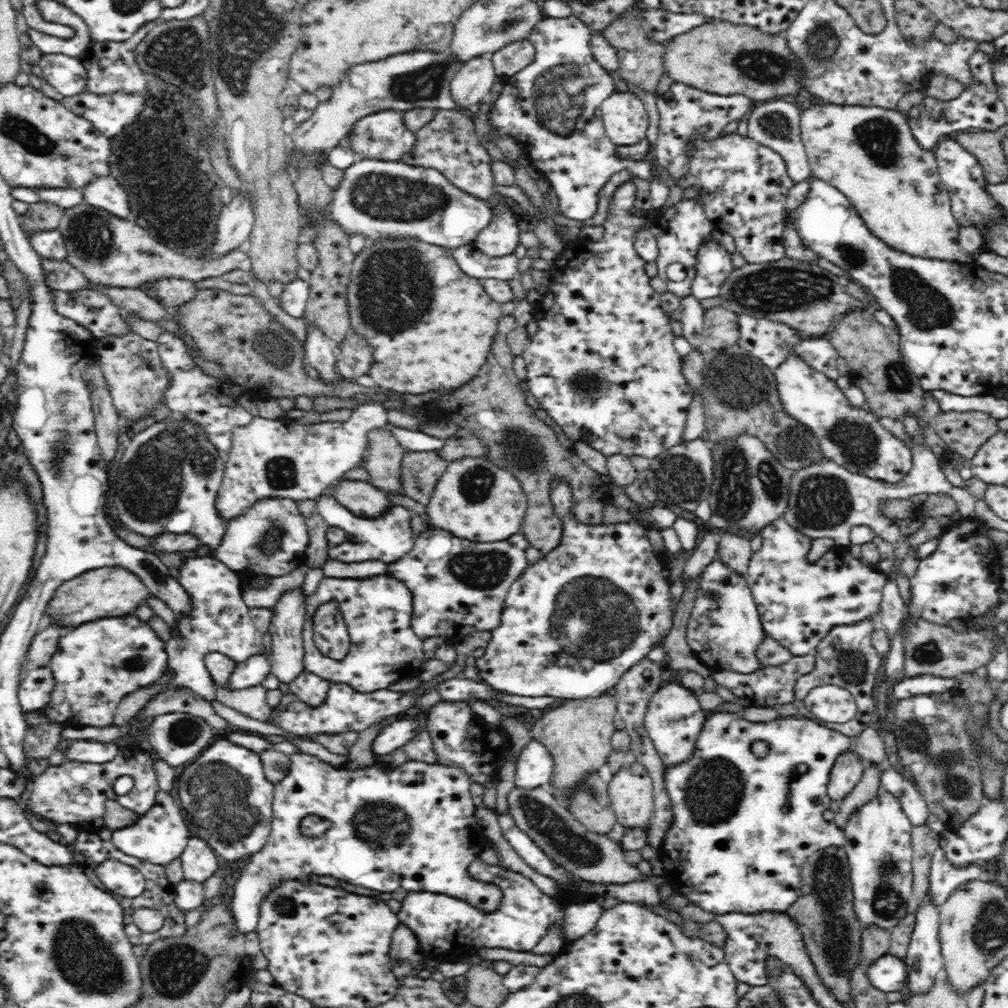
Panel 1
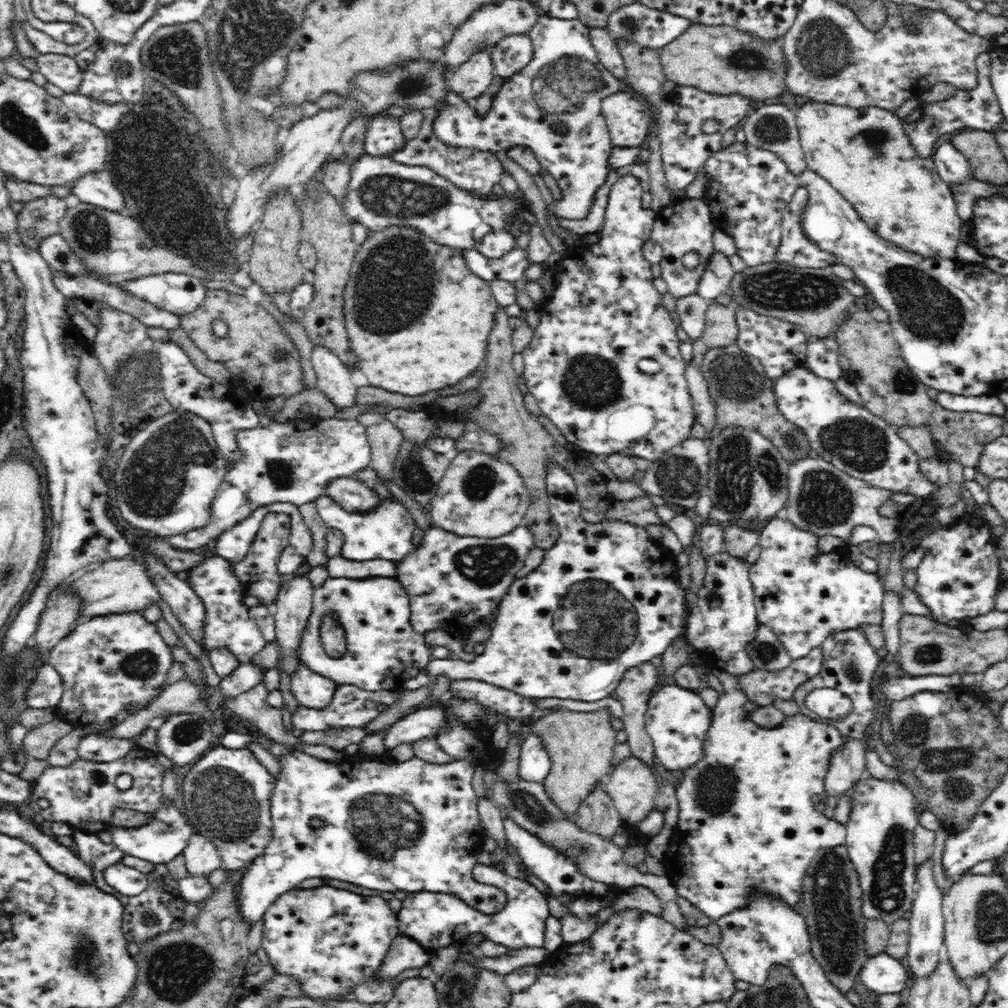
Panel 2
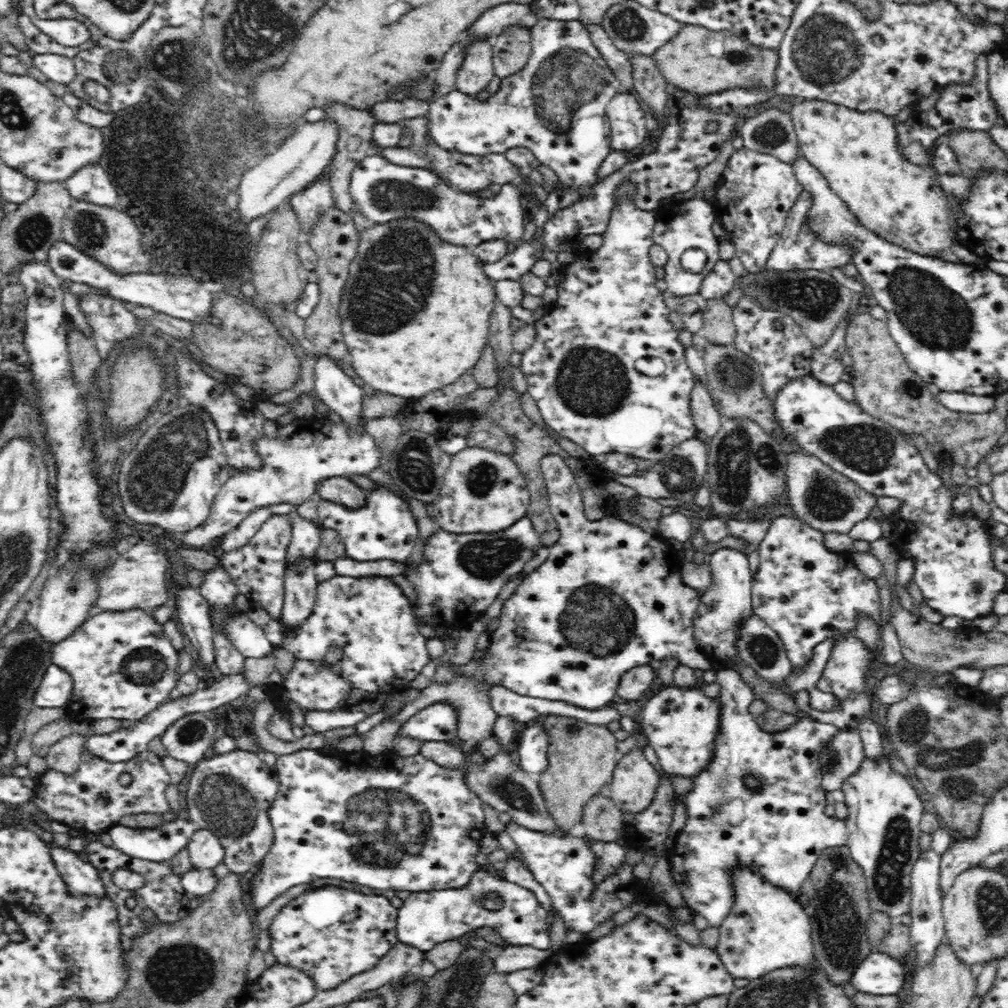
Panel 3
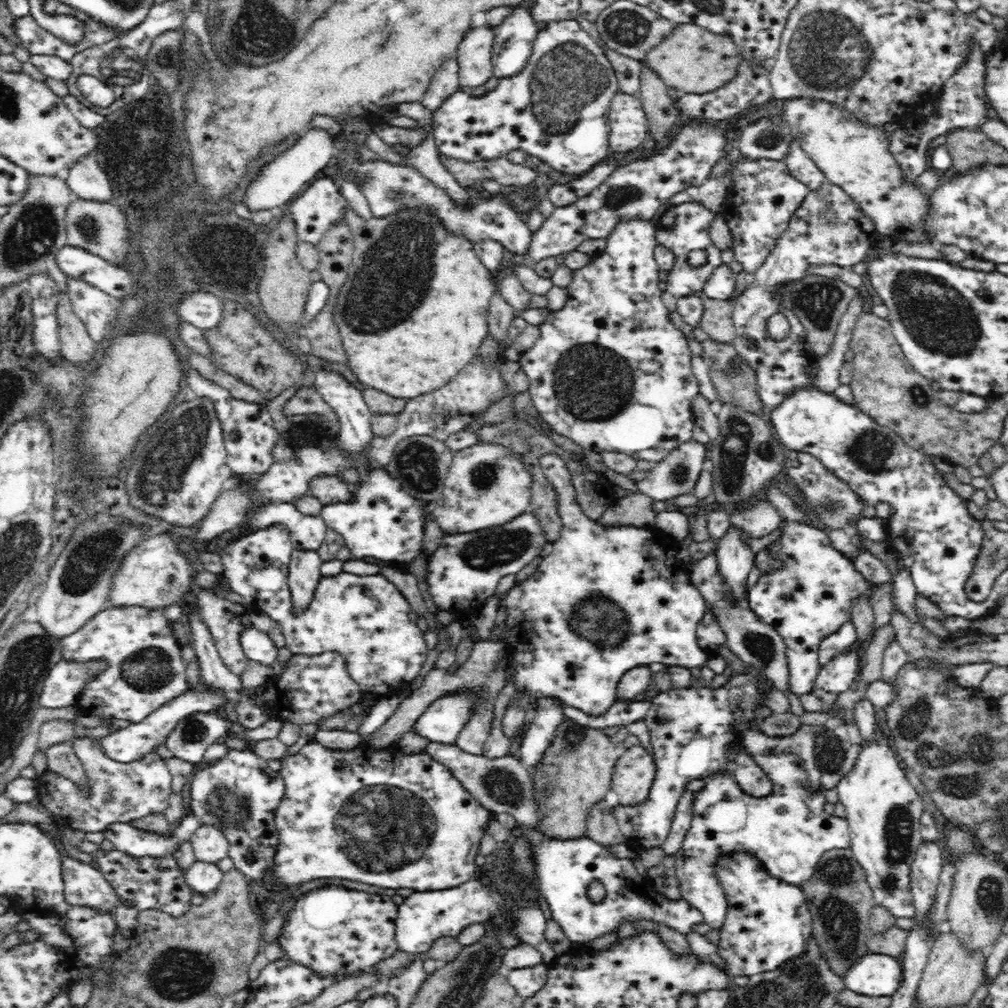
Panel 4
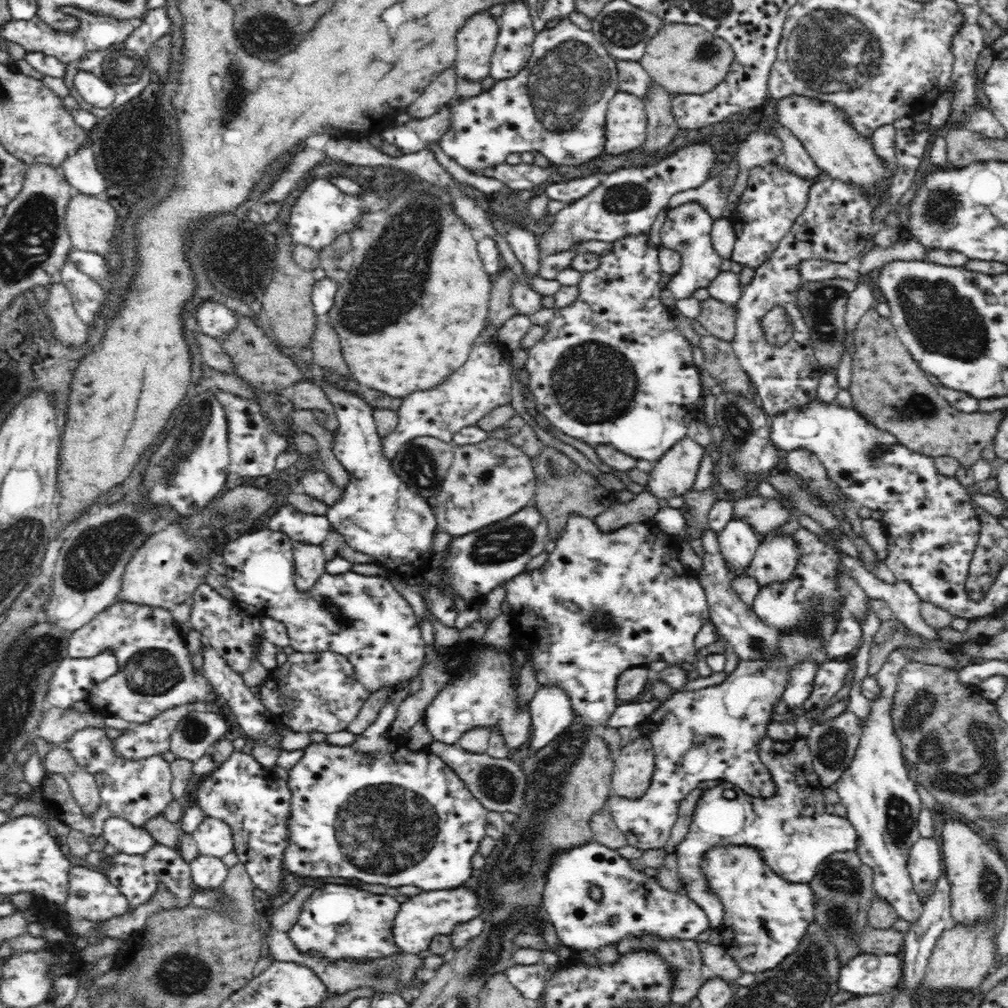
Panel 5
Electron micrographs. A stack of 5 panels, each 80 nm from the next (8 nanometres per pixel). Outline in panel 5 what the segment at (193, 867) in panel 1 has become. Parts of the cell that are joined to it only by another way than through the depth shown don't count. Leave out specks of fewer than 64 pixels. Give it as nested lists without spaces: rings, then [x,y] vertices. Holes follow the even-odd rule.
[[[206,817],[193,832],[198,854],[221,859],[233,851],[232,829],[214,817]]]

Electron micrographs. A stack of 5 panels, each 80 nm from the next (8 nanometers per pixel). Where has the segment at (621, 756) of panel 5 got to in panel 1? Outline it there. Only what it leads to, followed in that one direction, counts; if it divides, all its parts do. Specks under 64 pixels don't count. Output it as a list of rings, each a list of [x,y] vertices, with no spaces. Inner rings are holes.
[[[629,762],[609,782],[610,805],[624,828],[648,828],[654,810],[654,785],[646,767]]]

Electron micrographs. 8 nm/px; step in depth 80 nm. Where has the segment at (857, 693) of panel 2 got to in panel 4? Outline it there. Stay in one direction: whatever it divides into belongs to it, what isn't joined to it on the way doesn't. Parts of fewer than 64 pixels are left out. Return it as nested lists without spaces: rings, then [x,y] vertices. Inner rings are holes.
[[[854,644],[842,652],[838,652],[836,656],[832,657],[817,674],[817,679],[814,682],[813,689],[807,695],[801,695],[799,697],[800,706],[808,712],[815,713],[828,713],[828,715],[834,715],[834,722],[838,723],[854,723],[855,712],[852,708],[839,708],[835,704],[838,695],[844,692],[852,686],[856,685],[856,679],[860,678],[860,670],[862,668],[863,658],[863,646],[860,644]]]

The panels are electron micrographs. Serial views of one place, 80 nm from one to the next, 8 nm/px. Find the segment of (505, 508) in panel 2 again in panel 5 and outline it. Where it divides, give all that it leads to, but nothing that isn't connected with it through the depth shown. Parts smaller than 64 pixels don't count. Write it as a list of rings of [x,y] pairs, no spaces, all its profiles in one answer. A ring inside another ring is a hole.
[[[487,437],[482,442],[455,447],[454,458],[445,474],[440,494],[433,500],[429,500],[429,505],[435,512],[440,529],[452,538],[460,537],[496,524],[496,522],[502,522],[532,505],[536,493],[535,486],[536,479],[532,472],[531,457],[511,442]]]

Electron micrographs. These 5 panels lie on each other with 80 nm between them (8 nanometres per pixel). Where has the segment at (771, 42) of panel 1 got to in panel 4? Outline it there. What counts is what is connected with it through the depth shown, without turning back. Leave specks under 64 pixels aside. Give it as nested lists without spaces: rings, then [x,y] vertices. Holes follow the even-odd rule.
[[[678,25],[674,26],[674,30],[654,47],[644,60],[645,65],[664,80],[666,87],[674,88],[683,94],[704,95],[736,79],[738,67],[742,62],[761,65],[757,60],[743,59],[742,49],[728,36],[713,34],[697,25]]]

